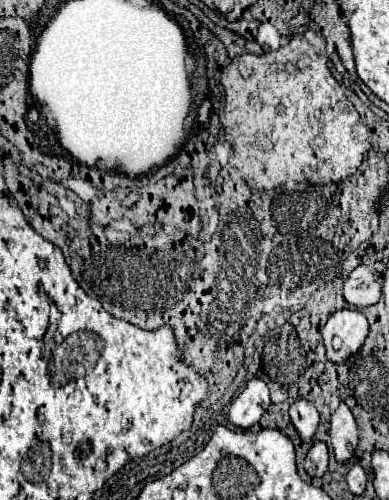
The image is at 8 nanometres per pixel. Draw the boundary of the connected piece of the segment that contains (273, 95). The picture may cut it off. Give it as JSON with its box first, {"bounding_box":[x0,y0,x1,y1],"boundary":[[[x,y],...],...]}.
{"bounding_box":[222,31,370,191],"boundary":[[[316,31],[294,35],[278,51],[262,55],[238,55],[222,69],[222,85],[226,91],[224,133],[234,153],[234,165],[250,189],[268,191],[288,179],[306,181],[312,185],[328,185],[342,181],[358,171],[364,153],[370,149],[370,131],[344,97],[340,85],[326,65],[326,41]]]}

